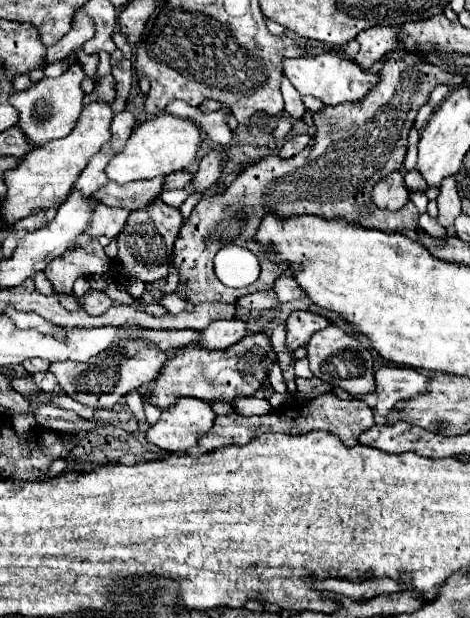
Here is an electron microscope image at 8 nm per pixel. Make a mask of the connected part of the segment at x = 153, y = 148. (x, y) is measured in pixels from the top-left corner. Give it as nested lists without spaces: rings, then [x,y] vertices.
[[[160,113],[144,123],[140,123],[132,137],[128,139],[122,153],[114,155],[114,159],[106,167],[106,175],[114,183],[130,183],[140,179],[154,179],[160,175],[170,175],[174,171],[188,169],[194,165],[200,147],[204,145],[204,131],[190,119],[180,119],[170,113]]]

